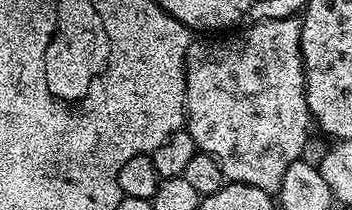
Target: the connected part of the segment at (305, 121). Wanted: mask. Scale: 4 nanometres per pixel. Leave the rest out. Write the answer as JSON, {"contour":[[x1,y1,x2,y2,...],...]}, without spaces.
{"contour":[[298,16,284,17,283,19,271,19,256,21,252,25,236,30,235,32,220,36,221,39,207,41,205,43,194,42,189,49,185,60,185,107,187,132,195,139,198,150,211,154,220,163,228,182,247,183,248,186,262,187,268,193,274,194,281,186,283,175,291,163,300,160,302,149,310,138,312,117,309,113,309,104,306,101,305,69,302,67,301,20]]}

